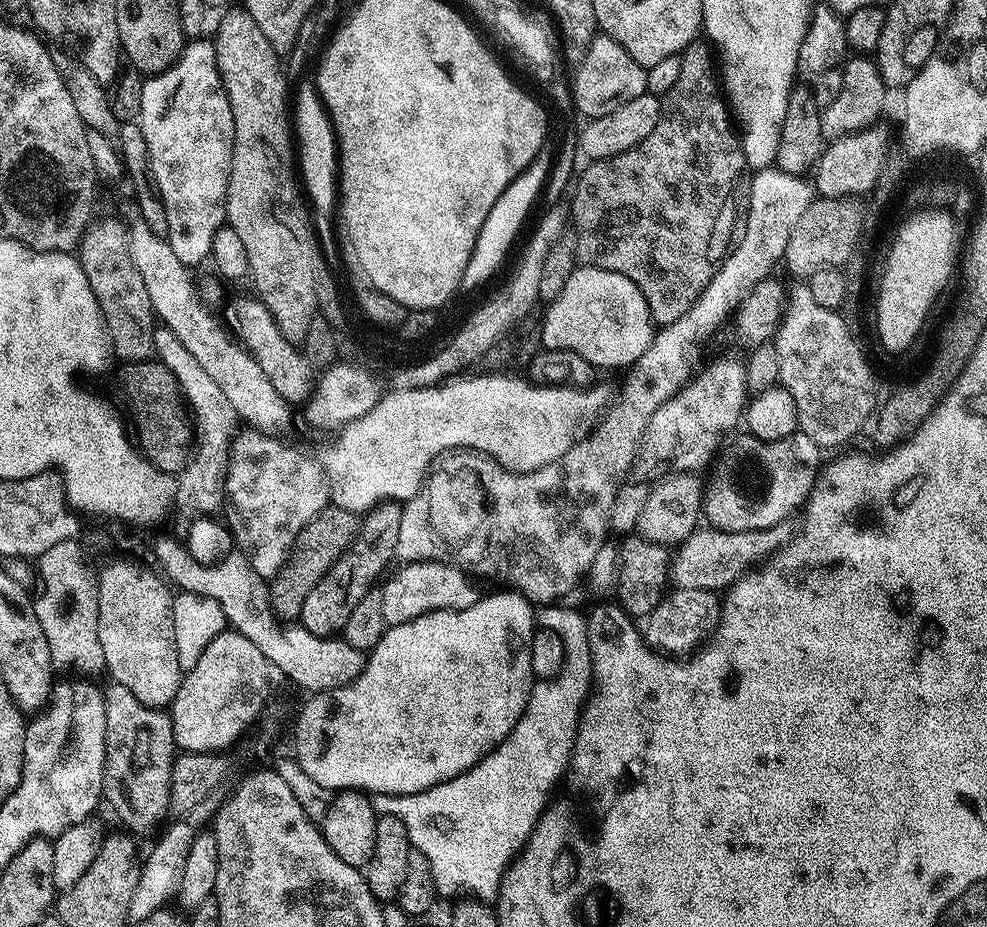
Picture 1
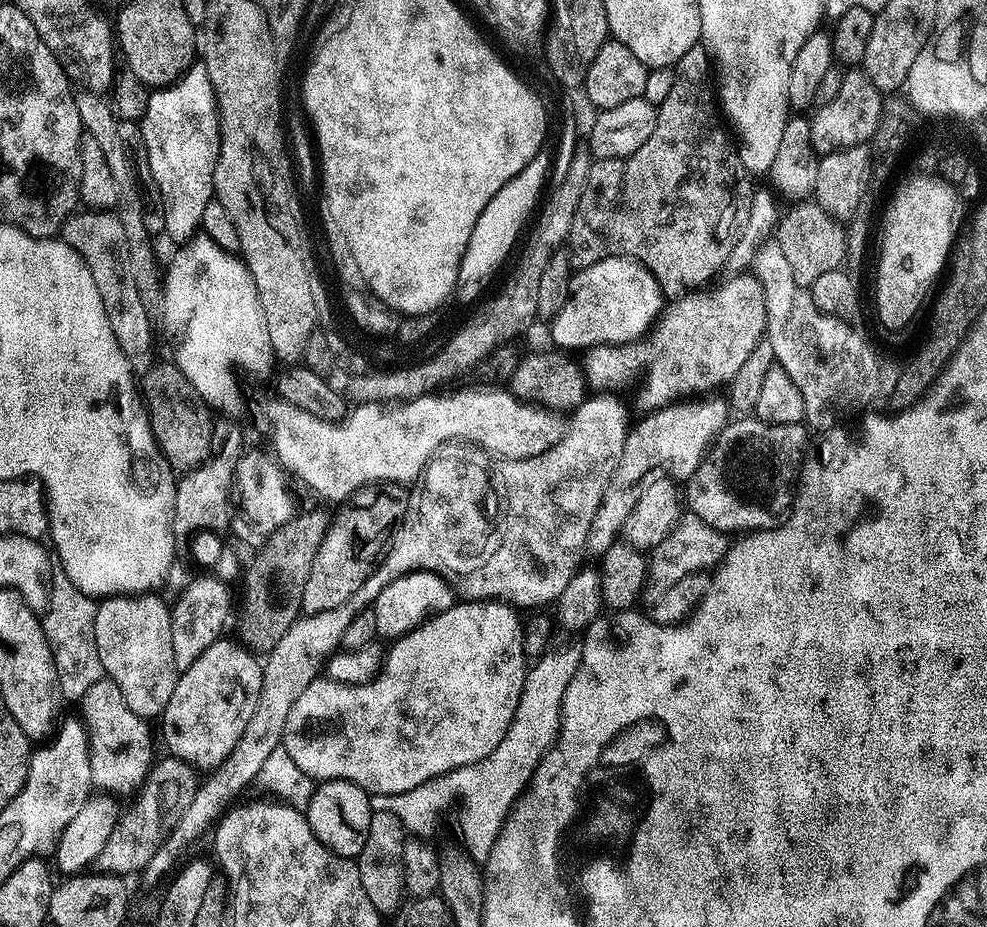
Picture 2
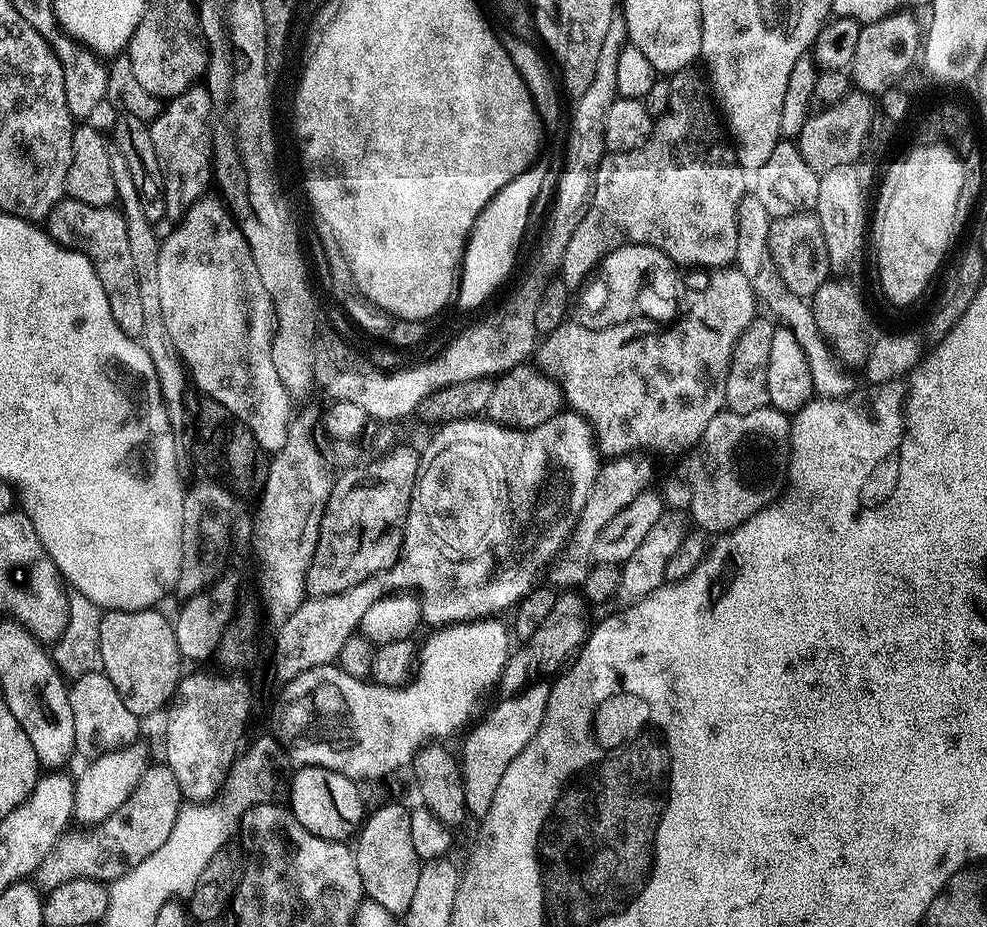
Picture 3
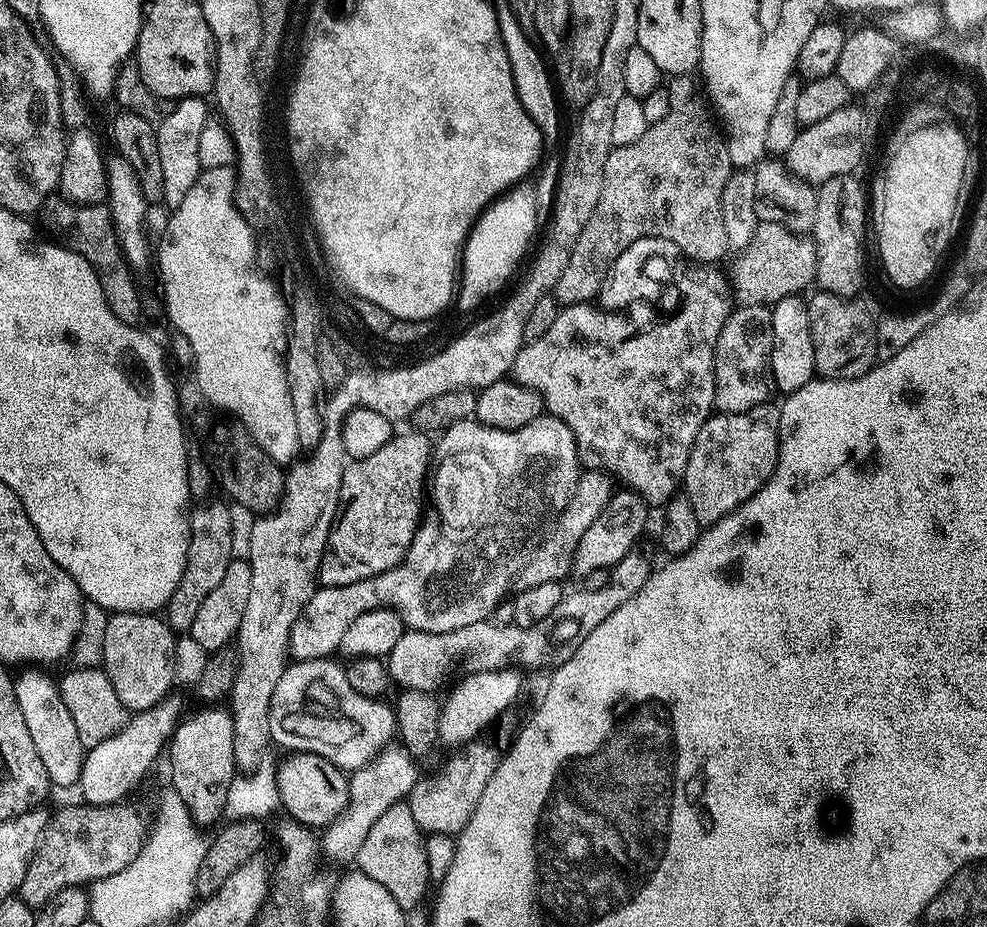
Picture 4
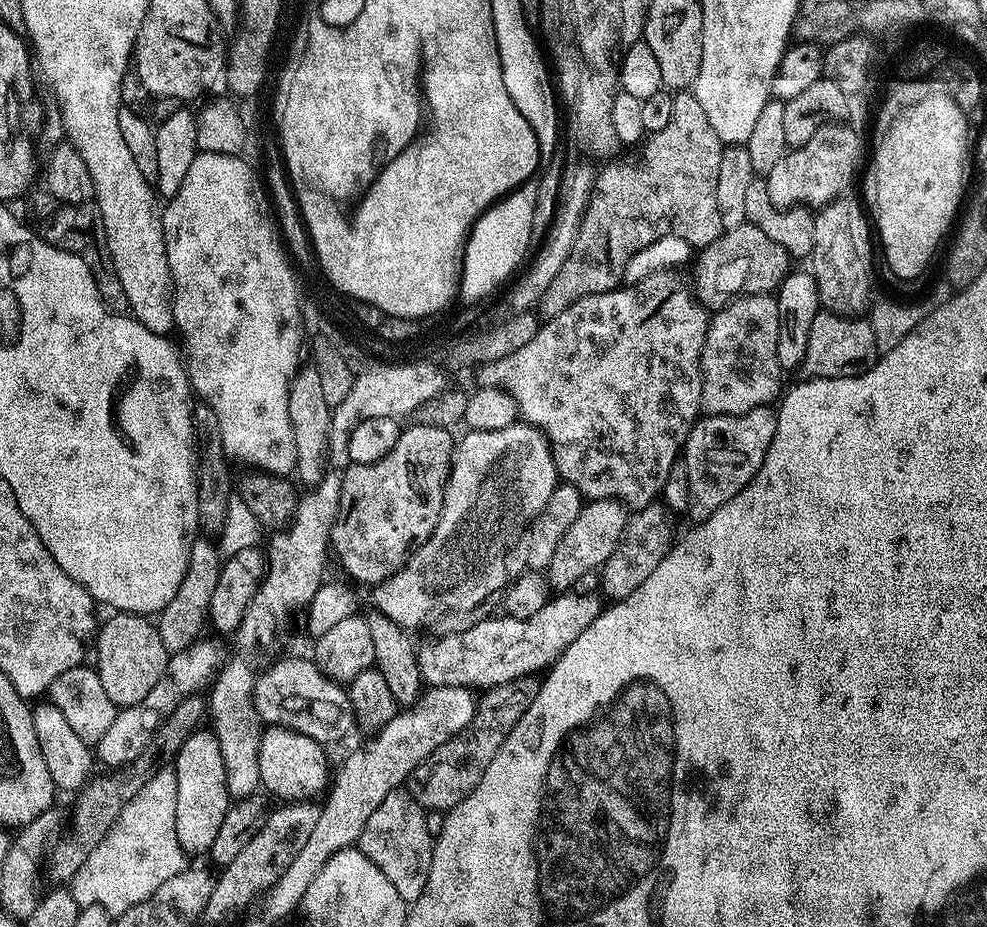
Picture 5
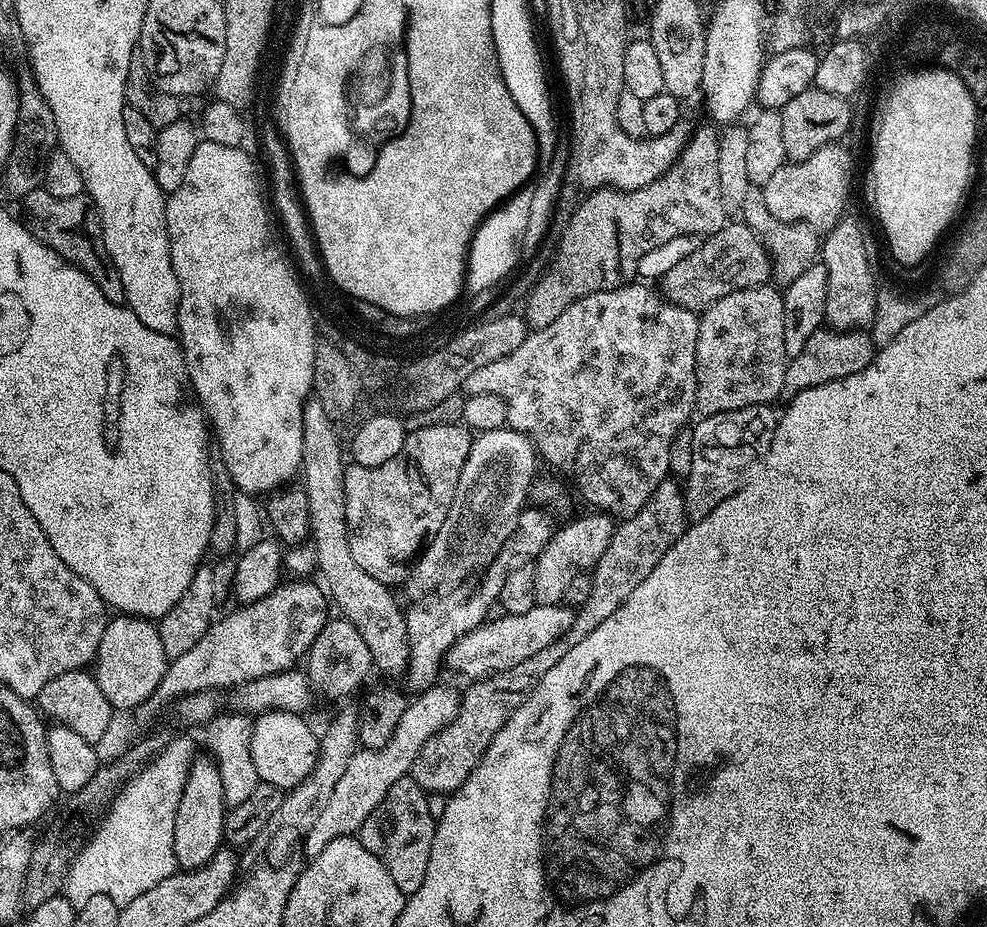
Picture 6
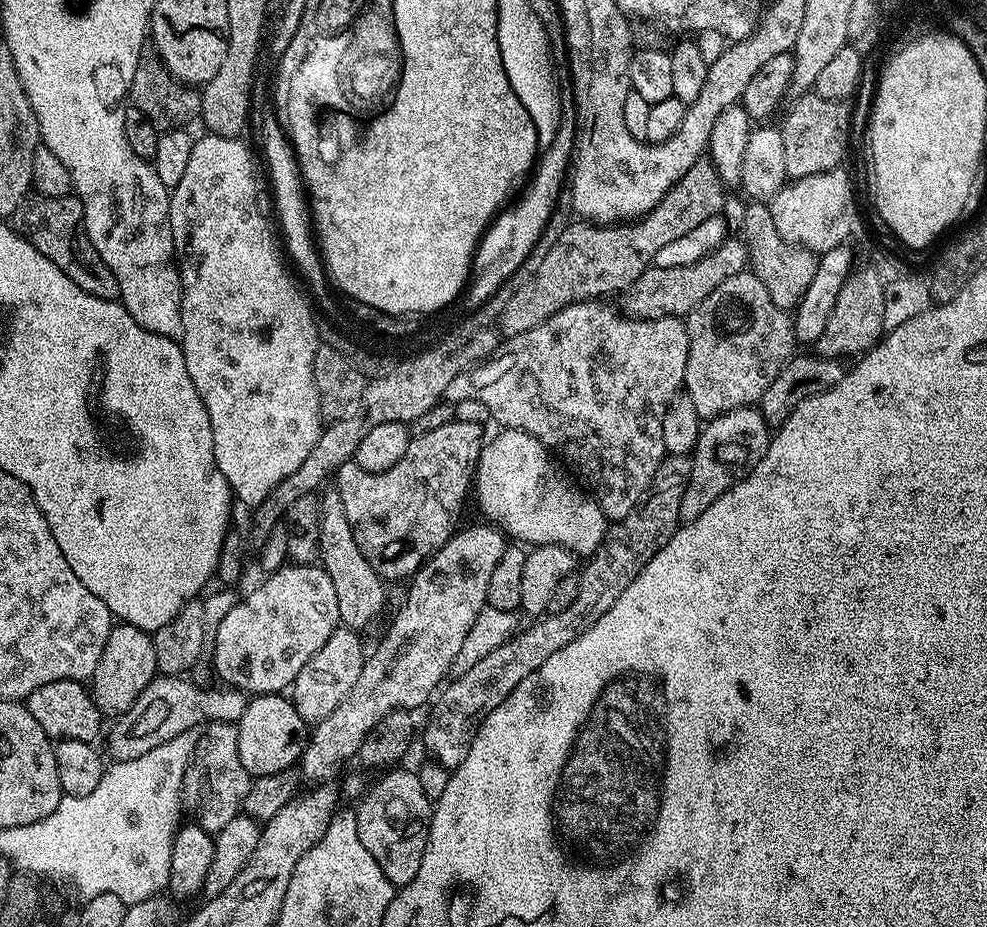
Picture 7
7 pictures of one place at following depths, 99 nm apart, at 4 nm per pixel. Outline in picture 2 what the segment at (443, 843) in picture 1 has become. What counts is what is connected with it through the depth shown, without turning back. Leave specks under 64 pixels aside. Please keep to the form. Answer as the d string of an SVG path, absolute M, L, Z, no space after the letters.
M560 648L556 653L545 655L542 662L536 668L536 672L529 671L526 682L522 686L522 698L518 698L518 710L514 710L514 718L510 722L510 730L506 730L506 738L498 742L494 754L474 762L470 766L455 768L434 780L422 782L422 786L414 786L414 790L406 790L402 794L390 794L383 797L383 811L394 814L404 823L405 829L412 834L428 834L436 824L436 815L447 806L448 800L460 796L460 826L468 832L489 832L491 841L498 838L502 830L504 820L512 811L513 804L519 800L527 784L532 781L534 770L540 764L540 759L548 753L556 737L560 735L560 705L562 694L566 690L568 680L574 678L576 665L578 663L578 652L573 648Z

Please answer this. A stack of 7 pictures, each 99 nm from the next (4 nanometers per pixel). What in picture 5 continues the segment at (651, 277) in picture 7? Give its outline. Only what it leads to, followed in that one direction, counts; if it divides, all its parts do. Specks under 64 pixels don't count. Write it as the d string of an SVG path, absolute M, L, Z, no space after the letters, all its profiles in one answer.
M747 222L737 229L725 231L699 256L694 288L700 303L709 310L723 308L730 298L739 297L741 293L745 296L775 293L790 273L790 257L786 249L758 230L758 226Z

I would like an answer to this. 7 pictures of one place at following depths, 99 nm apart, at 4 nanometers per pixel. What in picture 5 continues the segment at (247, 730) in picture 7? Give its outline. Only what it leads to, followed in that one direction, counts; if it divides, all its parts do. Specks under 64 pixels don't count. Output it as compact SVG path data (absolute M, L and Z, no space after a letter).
M269 727L260 738L258 770L263 791L273 792L280 802L312 802L330 788L330 768L325 745L289 728Z

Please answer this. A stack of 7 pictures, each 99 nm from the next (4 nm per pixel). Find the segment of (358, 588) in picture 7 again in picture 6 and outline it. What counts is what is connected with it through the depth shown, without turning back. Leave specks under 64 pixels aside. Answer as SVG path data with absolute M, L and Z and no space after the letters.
M315 398L309 399L304 405L302 414L302 464L300 476L304 478L302 487L307 494L307 505L310 506L312 549L316 556L316 568L321 572L321 581L333 605L338 606L339 612L351 622L370 649L373 667L379 672L400 675L407 669L409 660L408 631L405 624L405 611L396 602L389 585L373 578L362 570L350 552L348 527L345 522L344 470L346 456L340 453L340 440L336 437L337 425L330 416L326 415L322 402Z

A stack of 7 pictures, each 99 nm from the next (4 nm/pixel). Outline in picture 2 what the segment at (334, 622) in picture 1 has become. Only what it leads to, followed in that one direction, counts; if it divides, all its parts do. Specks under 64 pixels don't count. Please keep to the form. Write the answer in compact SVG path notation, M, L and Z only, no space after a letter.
M395 482L381 483L379 488L380 493L369 504L349 503L344 506L349 508L331 517L326 534L318 546L314 566L310 566L310 578L306 578L306 586L302 590L300 610L303 615L313 616L346 602L380 563L389 547L393 529L406 514L410 492L405 485Z

